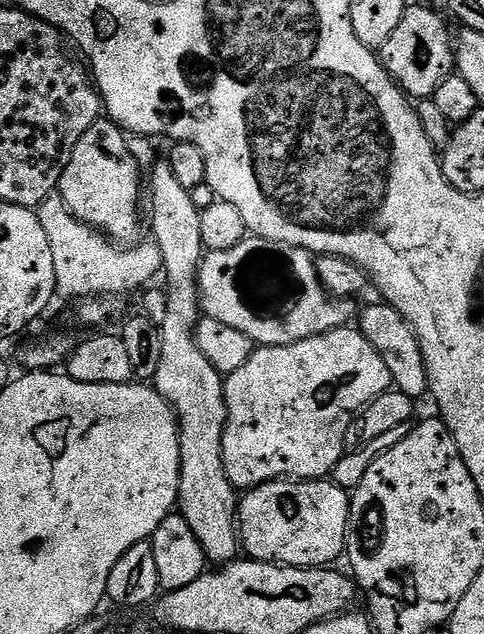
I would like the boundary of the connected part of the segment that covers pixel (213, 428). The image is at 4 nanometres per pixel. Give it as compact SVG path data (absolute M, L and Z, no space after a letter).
M160 160L151 167L152 173L152 234L154 244L162 252L162 278L168 281L166 291L166 320L160 324L162 336L162 357L158 364L158 372L154 385L158 393L172 406L176 413L176 422L180 425L180 501L178 513L190 524L194 536L198 536L198 544L202 544L204 557L212 564L227 564L237 557L241 549L238 533L238 491L230 484L226 476L226 468L222 460L222 436L228 423L226 400L224 399L224 378L202 356L202 348L196 343L196 326L202 317L200 305L200 263L206 253L202 244L202 220L200 210L194 208L191 190L182 188L178 176L167 160Z

